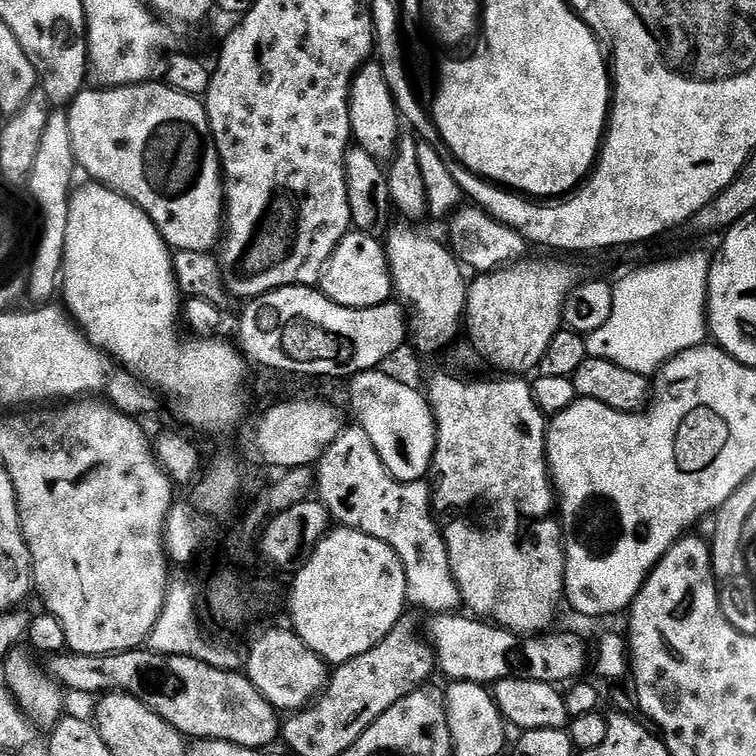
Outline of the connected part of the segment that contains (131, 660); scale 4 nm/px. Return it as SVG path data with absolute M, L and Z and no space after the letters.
M133 650L131 652L115 652L109 656L95 656L94 654L78 654L77 652L51 653L47 657L43 671L57 685L69 688L72 692L96 692L102 694L107 690L121 690L137 696L154 714L158 714L170 726L174 726L180 735L196 740L225 740L243 748L263 750L267 744L278 740L282 728L282 720L277 709L259 692L248 680L243 671L228 671L218 669L200 661L198 657L164 656L149 650Z

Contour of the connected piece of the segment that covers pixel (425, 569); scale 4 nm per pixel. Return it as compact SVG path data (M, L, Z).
M357 424L343 427L335 440L327 446L323 456L316 464L316 494L329 515L341 526L356 529L379 541L386 542L403 562L406 574L406 594L408 604L428 610L430 614L450 614L462 604L457 584L450 570L448 548L441 529L436 528L432 518L432 490L427 481L400 483L386 470L381 456L374 447L366 430Z

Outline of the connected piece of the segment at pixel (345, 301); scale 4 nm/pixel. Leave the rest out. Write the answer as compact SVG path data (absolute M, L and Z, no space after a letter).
M350 230L338 242L334 254L326 262L320 276L319 291L323 292L338 306L369 308L389 303L393 299L392 275L388 269L388 253L385 245L376 241L371 232Z

